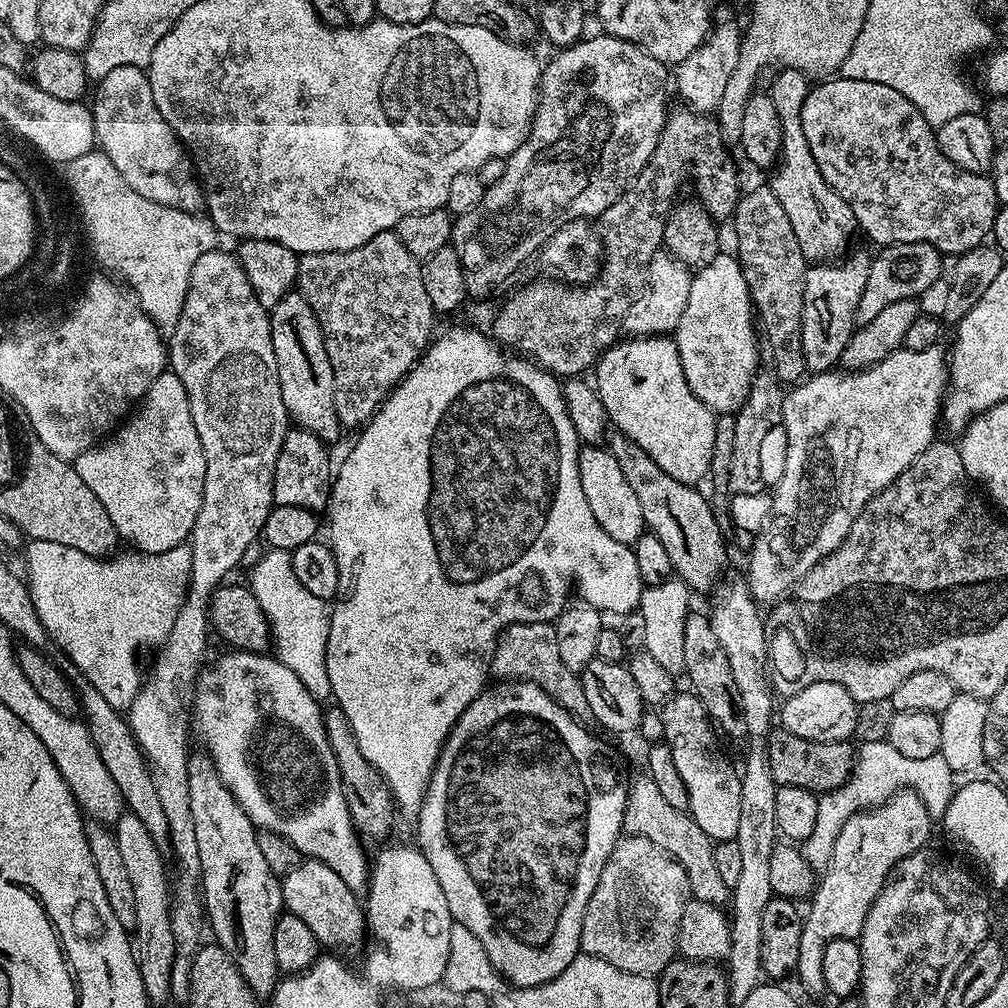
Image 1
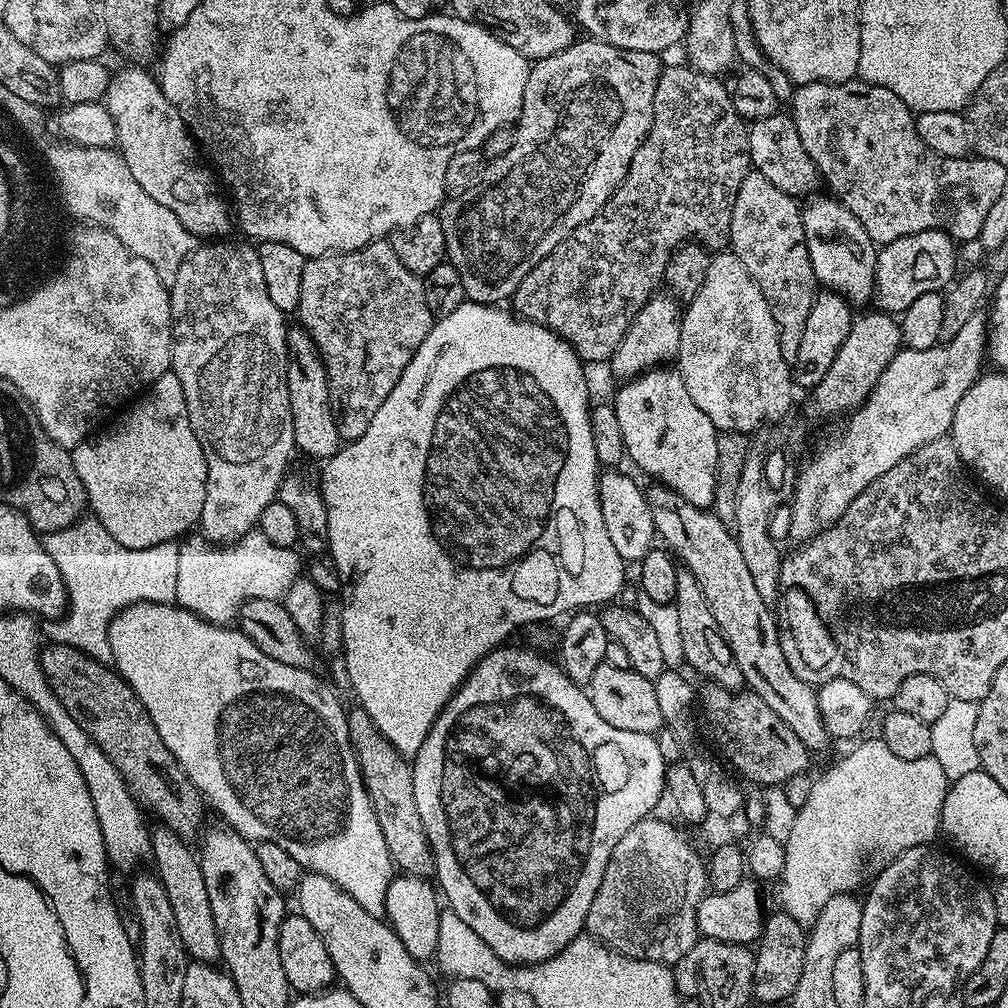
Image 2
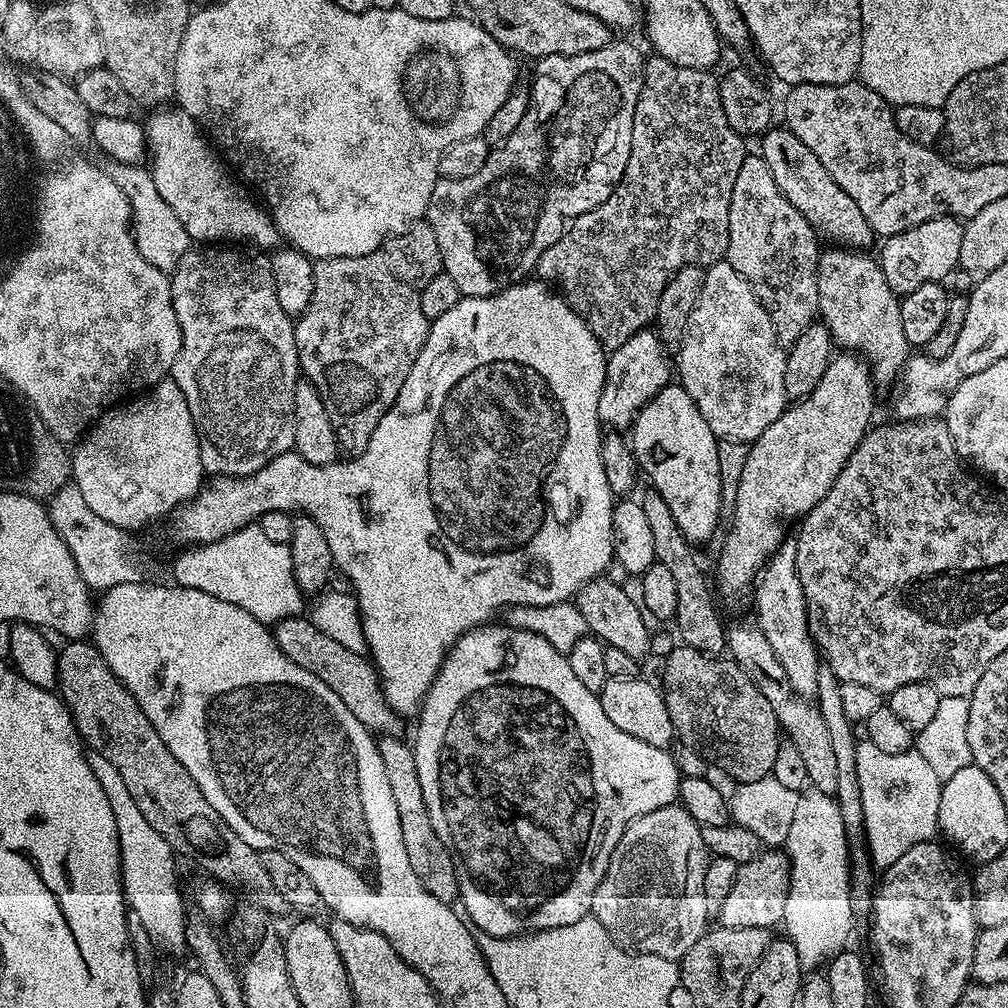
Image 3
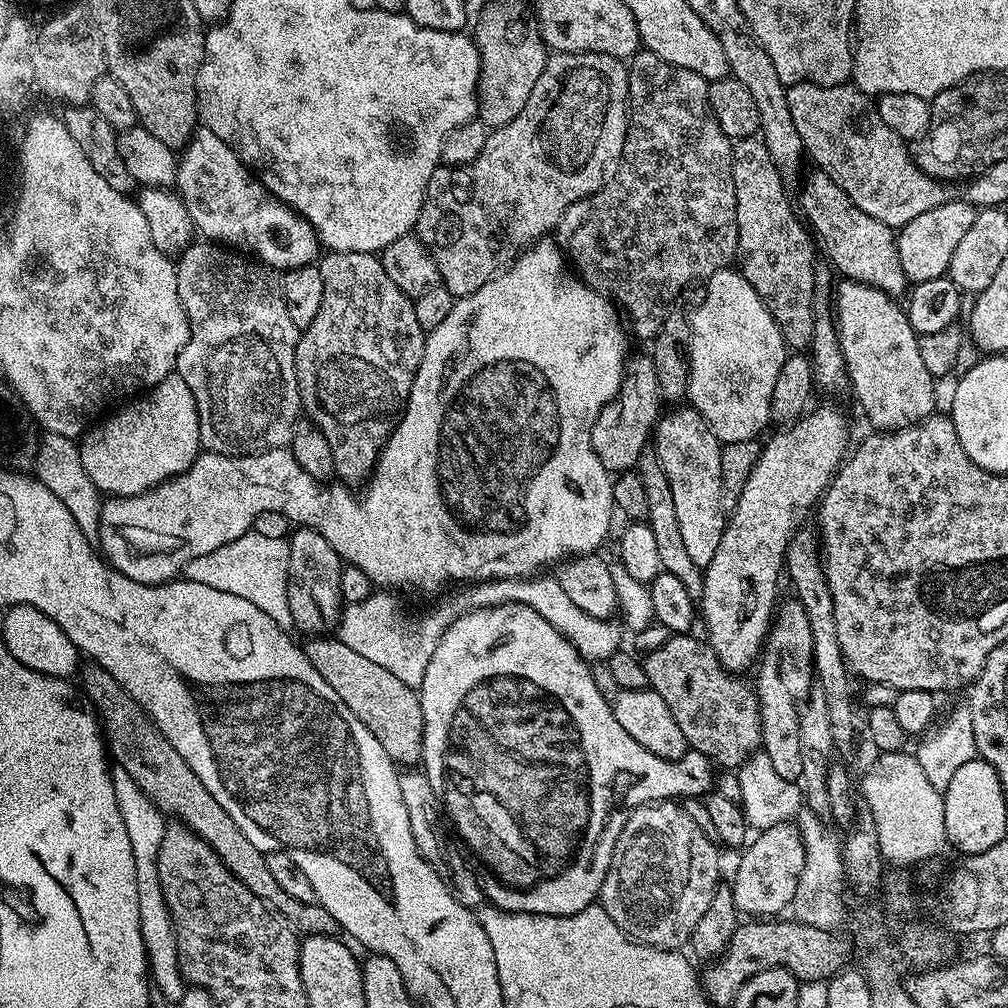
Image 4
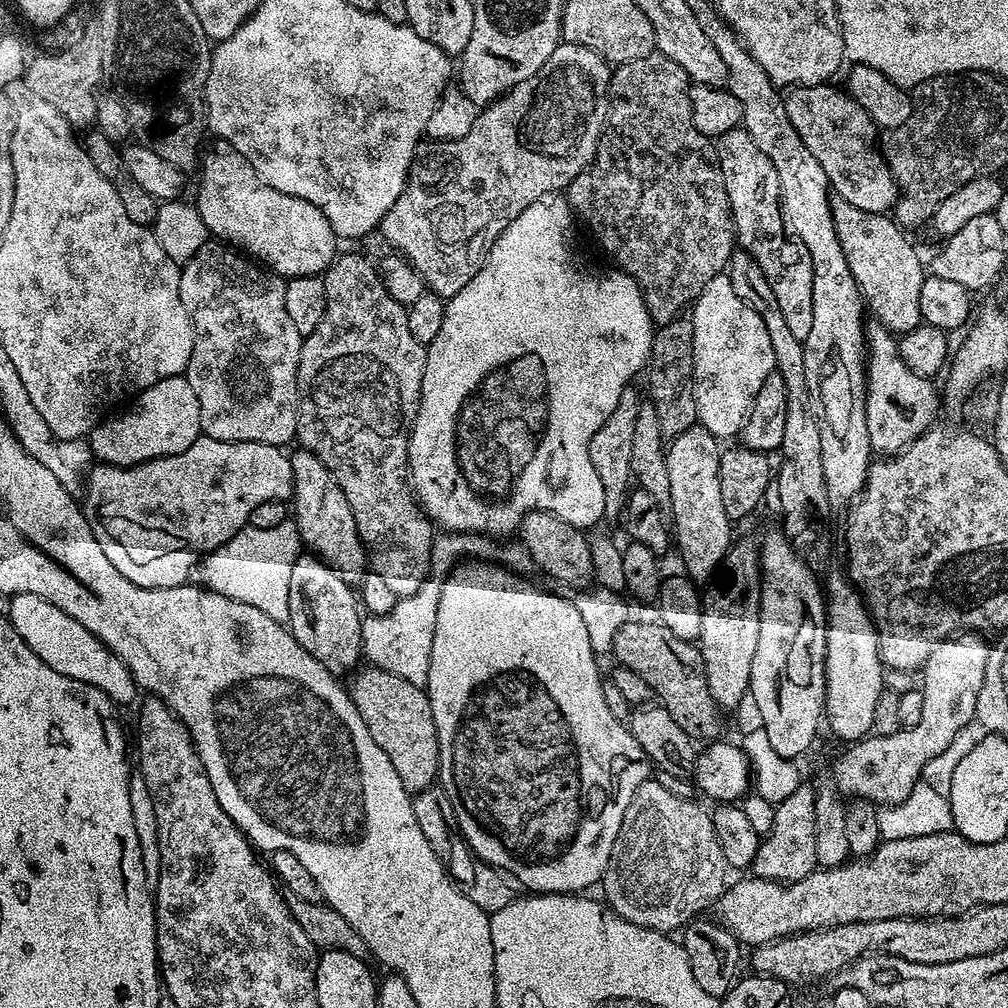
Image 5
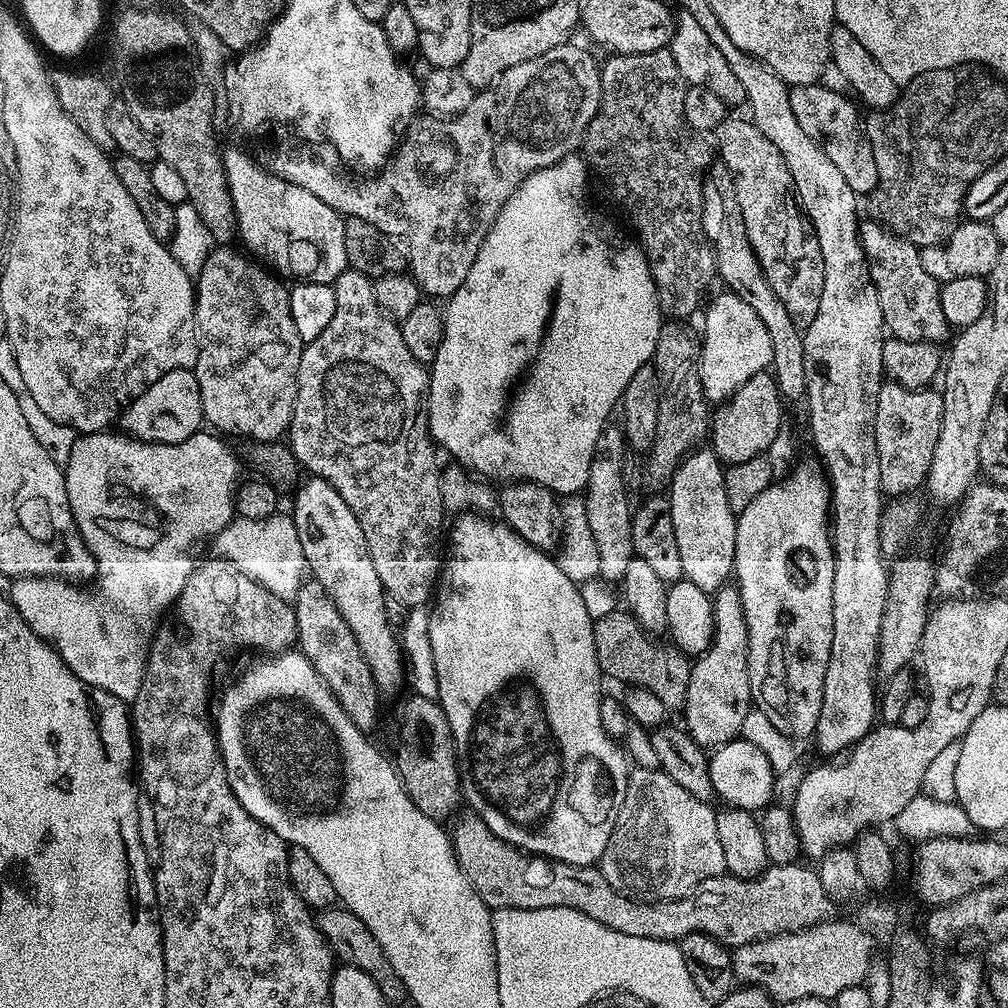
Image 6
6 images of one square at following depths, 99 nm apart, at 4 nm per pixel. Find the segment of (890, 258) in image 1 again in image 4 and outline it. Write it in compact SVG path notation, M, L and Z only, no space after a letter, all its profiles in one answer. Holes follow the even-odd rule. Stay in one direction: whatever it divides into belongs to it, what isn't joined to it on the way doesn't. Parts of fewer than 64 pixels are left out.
M953 198L942 206L934 206L934 210L926 210L926 214L918 214L918 218L906 222L906 226L899 229L896 238L898 262L902 262L902 270L909 282L930 282L930 278L938 278L947 273L954 249L958 242L962 242L966 230L974 226L977 211L976 205L968 203L967 200Z

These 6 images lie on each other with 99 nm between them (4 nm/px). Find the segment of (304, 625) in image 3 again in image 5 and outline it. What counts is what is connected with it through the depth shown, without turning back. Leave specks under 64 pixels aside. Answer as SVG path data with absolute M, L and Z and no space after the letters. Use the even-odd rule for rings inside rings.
M364 667L351 677L350 695L358 714L362 714L362 722L366 722L370 730L370 738L382 746L386 758L390 758L390 766L398 770L398 778L402 778L402 786L406 786L409 794L433 787L440 775L440 751L427 691L384 669Z

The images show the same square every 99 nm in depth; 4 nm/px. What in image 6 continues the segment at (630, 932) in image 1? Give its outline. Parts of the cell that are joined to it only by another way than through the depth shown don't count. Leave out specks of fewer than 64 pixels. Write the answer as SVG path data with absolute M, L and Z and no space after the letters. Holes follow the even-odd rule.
M637 768L628 777L626 798L610 842L598 862L604 881L639 902L680 900L702 882L725 875L715 807L686 794L665 772Z

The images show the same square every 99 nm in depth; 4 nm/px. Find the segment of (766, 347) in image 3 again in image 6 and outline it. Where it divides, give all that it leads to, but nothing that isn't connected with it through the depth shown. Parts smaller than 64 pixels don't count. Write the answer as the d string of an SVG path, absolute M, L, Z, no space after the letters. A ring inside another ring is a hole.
M727 290L721 291L721 296L716 296L712 301L707 301L704 312L704 336L702 332L702 343L700 345L700 381L702 382L702 390L704 391L704 399L709 402L723 402L731 398L736 391L742 386L744 382L754 378L754 374L771 369L772 366L772 351L770 350L770 334L766 334L766 326L762 326L762 318L758 318L758 314L754 314L754 310L750 310L750 306L746 306L746 302L742 302L742 298L738 298Z

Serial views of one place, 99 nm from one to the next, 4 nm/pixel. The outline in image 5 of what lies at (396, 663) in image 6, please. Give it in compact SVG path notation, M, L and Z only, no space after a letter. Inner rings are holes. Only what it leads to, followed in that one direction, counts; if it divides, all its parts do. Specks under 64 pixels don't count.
M296 450L296 453L291 453L290 459L292 461L292 494L290 497L290 512L296 521L296 529L300 535L300 543L311 555L318 556L320 559L332 565L335 572L340 573L340 577L346 581L347 584L356 586L361 581L361 575L366 568L366 549L364 543L360 541L360 535L356 529L354 522L354 514L350 510L350 502L346 502L346 494L342 494L342 486L338 486L338 482L334 482L334 474L330 474L330 470L326 470L326 466L322 462L322 458L318 458L313 452L306 452L303 450Z

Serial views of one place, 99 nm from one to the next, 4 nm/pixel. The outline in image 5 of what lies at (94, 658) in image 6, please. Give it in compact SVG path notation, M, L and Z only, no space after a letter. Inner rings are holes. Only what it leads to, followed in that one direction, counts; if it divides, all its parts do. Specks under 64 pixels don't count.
M201 435L188 449L173 456L156 457L153 460L143 461L141 464L134 464L128 467L101 462L93 463L89 467L86 479L82 485L82 507L84 516L90 522L90 530L94 534L94 538L98 538L98 546L102 546L102 554L106 554L106 558L110 558L110 562L114 565L114 570L118 570L118 574L130 578L130 582L134 582L143 588L173 588L185 583L191 577L188 576L191 572L193 575L194 569L199 565L200 561L208 553L218 550L218 546L230 542L230 538L234 538L234 534L238 534L246 527L248 516L251 512L258 506L262 506L262 502L264 502L265 450L266 444L262 442L222 442L221 440ZM18 594L7 604L6 615L18 638L22 638L22 642L26 642L26 646L30 646L30 650L50 666L50 670L58 670L58 674L66 674L66 678L74 678L102 690L117 706L130 703L138 695L132 671L97 636L90 634L82 622L74 622L74 618L58 610L54 602L46 602L46 598L38 598L34 594Z

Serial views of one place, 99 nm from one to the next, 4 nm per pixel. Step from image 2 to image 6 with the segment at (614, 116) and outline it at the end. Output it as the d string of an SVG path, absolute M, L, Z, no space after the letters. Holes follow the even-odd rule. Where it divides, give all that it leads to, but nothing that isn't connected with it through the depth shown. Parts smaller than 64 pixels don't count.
M575 42L559 44L554 46L554 50L546 50L546 54L538 54L538 58L530 58L526 62L520 62L518 66L512 66L510 70L506 70L496 79L495 84L477 91L475 98L470 102L470 106L466 106L466 110L462 114L447 118L429 116L427 114L417 115L412 123L408 125L388 163L371 178L364 178L361 184L355 184L354 181L347 180L346 177L339 176L336 173L338 157L331 146L313 146L308 142L301 143L301 148L288 148L285 152L278 153L273 158L272 164L270 163L271 171L275 172L286 182L294 182L294 186L302 186L302 190L310 190L310 194L314 194L314 198L322 198L322 202L326 202L326 206L330 206L340 213L341 217L364 219L366 223L372 223L377 227L384 236L395 238L396 240L397 238L400 239L398 244L402 249L407 271L412 279L416 281L416 285L420 287L421 293L428 298L436 298L432 296L450 297L456 293L458 286L462 286L462 282L466 282L466 274L470 274L470 266L474 266L474 258L478 258L478 250L482 246L486 234L491 230L492 223L498 218L502 206L516 193L525 178L532 172L554 166L563 156L573 155L583 145L590 122L596 113L593 108L586 108L586 104L582 104L582 108L578 108L580 96L582 96L582 102L584 102L586 88L590 86L590 78L586 80L582 76L584 76L584 70L590 72L590 58L592 55L593 53L589 49L579 48Z

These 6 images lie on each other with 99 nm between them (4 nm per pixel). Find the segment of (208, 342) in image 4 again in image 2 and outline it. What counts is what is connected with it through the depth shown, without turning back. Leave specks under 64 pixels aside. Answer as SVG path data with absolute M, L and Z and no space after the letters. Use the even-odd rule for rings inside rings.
M220 238L215 242L204 242L197 246L192 253L178 266L178 270L173 274L170 279L170 291L168 297L170 298L170 310L172 311L172 366L171 371L176 373L176 377L182 382L182 391L186 398L186 408L189 411L189 422L190 426L193 427L194 434L198 438L198 442L201 443L202 454L205 455L206 466L208 467L208 477L206 478L205 486L205 505L202 506L202 512L200 516L200 521L198 523L199 531L202 533L205 540L211 542L216 546L227 546L235 542L235 540L240 540L247 532L253 531L260 523L260 515L262 510L266 510L266 506L270 506L273 500L277 499L278 493L280 491L280 484L283 482L286 473L289 471L288 459L291 458L292 452L296 448L296 443L294 442L294 422L292 421L292 411L290 410L290 398L288 397L288 387L286 386L286 370L288 369L288 330L289 325L284 324L286 320L285 313L278 310L278 306L274 306L274 302L270 302L270 296L266 294L266 282L262 275L262 262L258 262L258 251L251 243L245 242L243 239L240 240L224 240L228 238Z

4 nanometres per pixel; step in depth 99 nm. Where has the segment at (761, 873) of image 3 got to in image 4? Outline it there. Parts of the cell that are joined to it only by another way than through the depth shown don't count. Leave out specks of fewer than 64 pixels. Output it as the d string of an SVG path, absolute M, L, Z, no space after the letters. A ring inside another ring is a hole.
M789 822L770 826L764 831L757 831L747 841L746 847L739 853L740 865L736 868L736 880L731 881L732 893L734 894L734 906L737 913L746 915L748 918L776 918L780 912L789 907L798 890L798 882L802 878L802 866L806 866L806 850L800 837L800 830L795 823Z

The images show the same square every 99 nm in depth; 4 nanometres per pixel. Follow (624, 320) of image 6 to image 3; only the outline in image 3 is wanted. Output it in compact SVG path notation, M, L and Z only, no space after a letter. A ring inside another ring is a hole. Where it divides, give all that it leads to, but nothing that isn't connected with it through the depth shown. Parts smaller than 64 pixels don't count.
M532 278L527 282L512 284L509 288L504 288L492 296L463 297L449 312L442 314L442 318L431 321L426 342L422 346L414 366L410 366L410 374L406 374L406 382L402 382L402 390L398 390L398 398L392 403L390 410L386 410L386 414L378 422L378 426L374 426L374 434L370 434L370 442L366 446L366 450L355 453L351 458L337 459L336 463L332 464L332 502L340 508L340 516L334 516L334 520L332 520L332 544L330 546L332 562L338 572L341 572L339 575L351 585L351 591L355 595L359 608L360 624L364 628L367 655L380 677L381 684L384 685L386 702L396 711L397 716L401 718L415 717L419 713L420 706L424 702L424 695L430 690L442 662L448 657L449 650L458 642L458 638L465 636L471 628L479 628L489 623L493 619L492 612L498 611L499 608L499 612L507 610L513 605L519 604L528 607L544 607L571 601L580 589L586 587L592 580L601 579L607 573L604 571L610 566L613 567L612 506L614 493L606 482L606 470L602 470L602 454L600 453L602 425L598 414L598 398L602 398L602 386L606 378L607 365L606 350L598 342L598 338L590 330L588 323L569 306L559 291L553 290L547 283L541 282L539 279Z

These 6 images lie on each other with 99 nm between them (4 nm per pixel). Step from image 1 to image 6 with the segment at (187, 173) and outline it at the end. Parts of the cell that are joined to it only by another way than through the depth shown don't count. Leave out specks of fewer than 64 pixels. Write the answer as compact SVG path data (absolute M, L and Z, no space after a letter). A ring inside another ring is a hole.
M225 147L222 161L228 176L235 231L238 240L249 248L247 251L269 269L285 272L280 273L285 277L293 276L293 281L335 284L349 267L343 238L345 221L340 213L326 206L322 198L314 198L310 190L286 182L267 167L259 168L250 157L240 156L236 148Z

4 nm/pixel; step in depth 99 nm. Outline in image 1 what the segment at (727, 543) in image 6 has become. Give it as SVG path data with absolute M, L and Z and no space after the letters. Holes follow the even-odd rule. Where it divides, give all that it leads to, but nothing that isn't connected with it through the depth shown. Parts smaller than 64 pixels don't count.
M642 336L624 338L606 349L594 365L594 387L606 406L611 427L617 433L629 436L670 478L678 478L683 484L699 485L700 479L709 475L711 456L714 454L714 434L717 413L701 402L690 390L686 374L682 372L682 358L678 354L675 339L668 336Z

